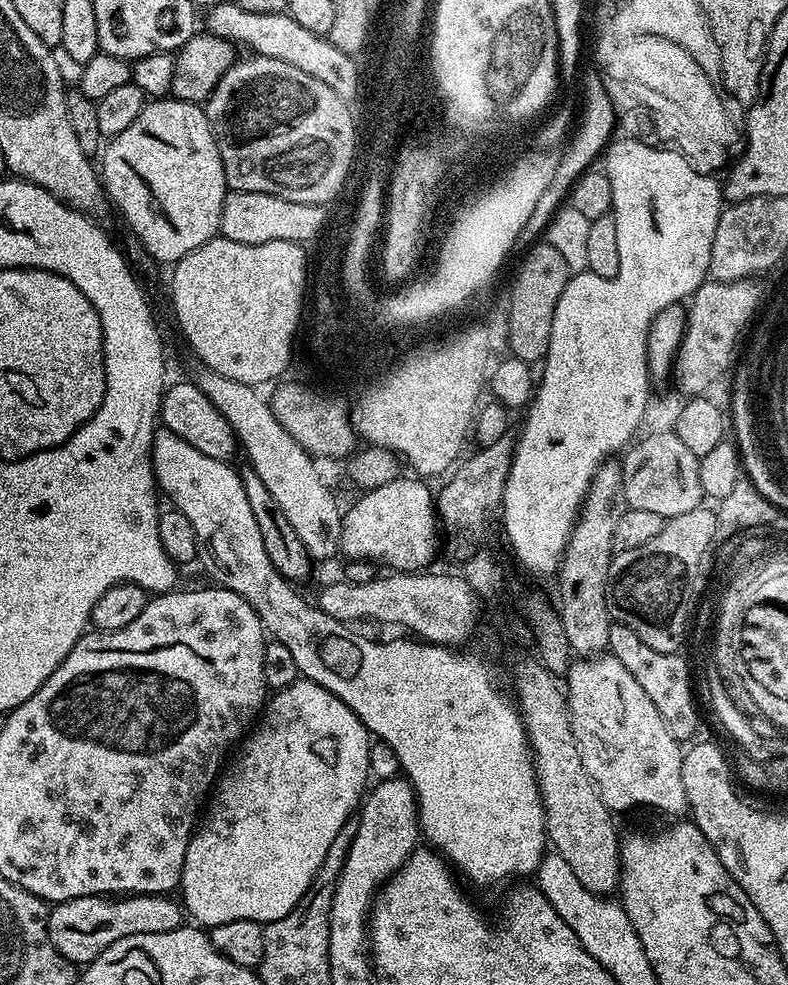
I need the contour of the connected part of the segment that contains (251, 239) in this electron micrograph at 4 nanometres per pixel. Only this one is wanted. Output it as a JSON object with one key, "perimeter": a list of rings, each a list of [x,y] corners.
{"perimeter":[[[229,190],[222,202],[222,218],[219,235],[227,240],[243,244],[262,242],[294,242],[303,245],[304,240],[312,240],[324,228],[325,209],[318,204],[290,202],[274,194],[261,192],[233,192]]]}

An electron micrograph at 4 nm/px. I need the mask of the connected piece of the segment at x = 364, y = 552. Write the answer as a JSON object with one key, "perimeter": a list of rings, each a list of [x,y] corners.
{"perimeter":[[[404,474],[386,486],[357,495],[356,504],[346,508],[340,522],[339,551],[345,552],[348,560],[381,560],[398,572],[427,569],[436,556],[438,519],[433,489],[424,484],[423,479]]]}

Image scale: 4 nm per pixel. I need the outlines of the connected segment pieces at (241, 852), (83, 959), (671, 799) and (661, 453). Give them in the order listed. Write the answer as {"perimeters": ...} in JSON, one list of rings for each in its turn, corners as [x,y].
{"perimeters":[[[[298,678],[288,688],[273,691],[262,709],[258,723],[247,733],[246,739],[239,745],[241,748],[240,753],[236,756],[236,761],[232,765],[229,763],[223,769],[222,775],[211,793],[210,803],[207,805],[208,813],[206,813],[206,808],[198,827],[193,831],[192,839],[188,841],[186,862],[179,887],[179,891],[184,892],[183,911],[187,915],[189,912],[196,919],[193,921],[197,925],[208,930],[214,926],[222,926],[222,922],[257,920],[263,926],[278,918],[286,918],[286,914],[290,914],[290,910],[294,910],[294,906],[298,906],[298,898],[302,898],[302,894],[306,894],[306,890],[312,884],[314,874],[318,874],[318,866],[322,866],[322,858],[326,858],[326,850],[330,850],[330,842],[334,842],[338,830],[342,830],[344,823],[357,811],[358,805],[369,787],[369,745],[368,727],[360,721],[358,714],[354,714],[354,710],[350,710],[350,706],[346,706],[346,702],[342,702],[342,698],[330,694],[330,690],[318,686],[313,680]]],[[[128,894],[112,899],[107,895],[83,896],[52,904],[48,913],[48,933],[54,950],[77,966],[89,964],[110,942],[126,938],[130,934],[154,934],[169,932],[181,927],[182,908],[168,894]]],[[[610,654],[573,659],[566,675],[566,695],[570,730],[574,734],[582,766],[586,766],[586,774],[590,774],[596,784],[596,793],[609,812],[619,814],[627,808],[645,804],[648,808],[669,812],[672,818],[679,817],[688,807],[686,790],[682,786],[682,744],[674,738],[674,734],[670,734],[662,714],[658,714],[654,702],[650,702],[646,690],[638,686],[630,670],[626,670],[626,666]]],[[[675,431],[652,432],[649,436],[642,436],[623,453],[623,503],[628,508],[650,510],[650,514],[665,518],[701,507],[705,495],[698,478],[700,457],[690,454],[690,449],[683,444],[682,438],[676,436]]]]}

